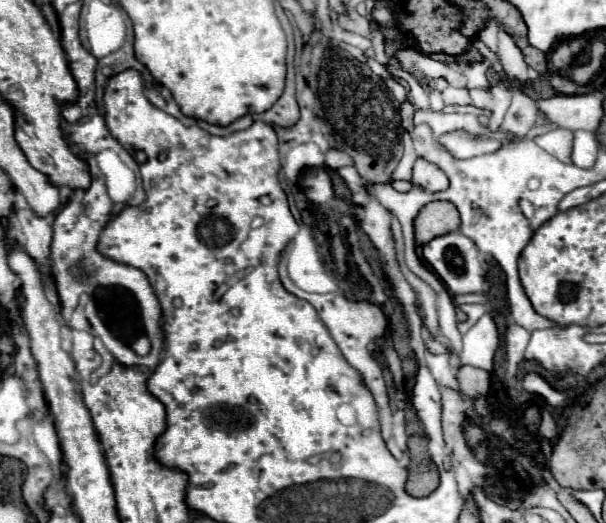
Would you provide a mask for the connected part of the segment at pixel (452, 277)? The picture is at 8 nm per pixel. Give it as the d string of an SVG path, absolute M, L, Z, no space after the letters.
M452 231L452 233L446 233L446 235L432 239L424 247L422 257L434 269L434 273L440 275L440 279L444 281L444 285L448 287L448 291L452 295L456 295L456 293L480 293L482 291L484 269L482 269L482 263L478 259L478 247L474 245L474 241L470 241L460 231Z

